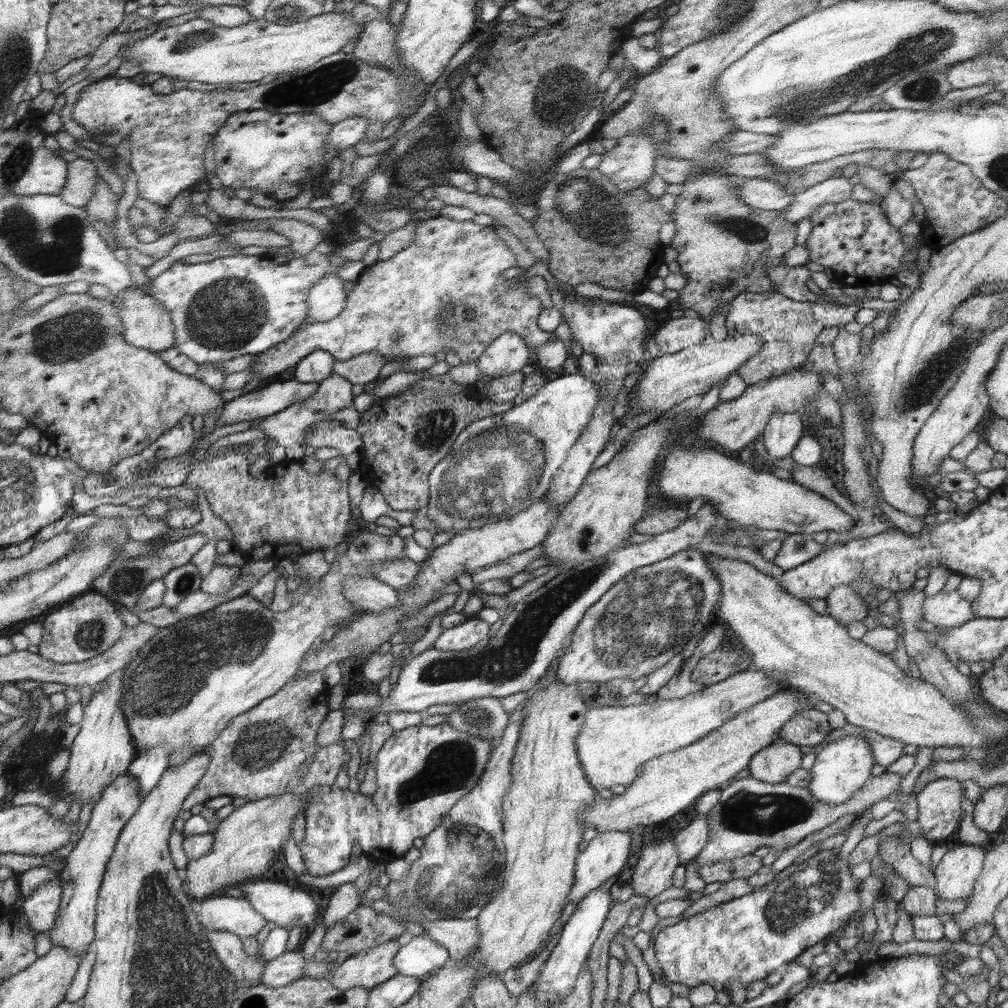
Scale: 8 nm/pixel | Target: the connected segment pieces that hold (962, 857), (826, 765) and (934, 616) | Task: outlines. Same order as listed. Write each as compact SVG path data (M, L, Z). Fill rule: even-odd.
M959 845L946 852L934 869L935 896L944 900L967 899L983 869L988 849L980 845Z
M849 734L840 740L833 740L816 752L815 763L809 770L811 780L807 789L811 795L826 804L843 804L855 796L872 777L875 757L867 740L859 734Z
M940 592L934 596L927 596L922 601L923 619L932 622L937 627L949 629L973 619L971 602L954 592Z

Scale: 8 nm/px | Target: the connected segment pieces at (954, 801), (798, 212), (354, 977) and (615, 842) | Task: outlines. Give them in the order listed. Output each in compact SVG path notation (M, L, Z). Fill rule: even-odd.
M953 778L931 779L916 795L918 824L928 841L942 842L958 830L964 813L960 799L964 789Z
M830 176L818 184L796 192L794 200L782 212L787 221L796 224L802 219L812 216L816 206L830 202L842 202L852 196L853 184L847 177Z
M404 932L404 935L394 941L348 957L330 976L330 982L340 990L355 987L372 990L383 985L399 973L396 971L395 956L412 938L412 934Z
M630 830L624 832L600 832L593 838L584 851L579 852L579 856L575 860L575 884L572 885L571 892L568 893L568 902L577 905L587 894L596 890L610 876L618 874L626 860L630 856Z

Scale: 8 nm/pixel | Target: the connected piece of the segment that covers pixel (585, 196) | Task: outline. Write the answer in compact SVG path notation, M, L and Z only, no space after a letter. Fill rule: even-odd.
M584 166L566 174L556 174L540 191L534 204L540 212L534 226L548 250L547 265L552 276L573 287L583 282L595 282L604 288L625 290L630 294L648 290L648 283L656 278L656 270L662 264L662 258L658 256L664 256L664 246L658 240L658 232L664 222L673 220L671 208L666 214L656 197L644 188L622 191L601 170Z

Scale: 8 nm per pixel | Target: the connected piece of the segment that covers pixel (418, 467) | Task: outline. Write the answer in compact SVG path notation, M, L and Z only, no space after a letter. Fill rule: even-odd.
M448 373L425 378L424 376L410 384L404 391L381 398L374 393L375 386L380 384L385 378L377 377L375 381L364 385L363 392L369 394L374 399L369 410L362 412L360 423L356 432L360 434L360 439L364 443L364 458L356 469L362 480L368 487L376 488L386 500L386 503L393 510L408 510L416 512L419 509L426 509L431 501L431 472L444 458L450 454L452 442L455 442L463 430L468 425L474 424L486 416L502 414L510 410L513 401L496 404L480 394L474 385L460 384L454 382Z

